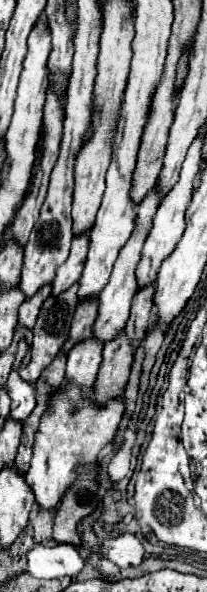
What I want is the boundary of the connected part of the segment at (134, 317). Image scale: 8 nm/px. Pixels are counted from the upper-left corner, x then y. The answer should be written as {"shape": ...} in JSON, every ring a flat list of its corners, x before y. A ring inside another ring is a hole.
{"shape":[[155,286,143,288,133,298,131,316,129,316,127,326,125,326,125,334,131,340,133,348,137,348,141,344,141,340,145,338,145,334,147,334,149,320,151,320,151,296,153,296,153,290,155,290]]}

